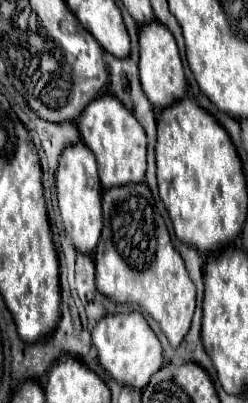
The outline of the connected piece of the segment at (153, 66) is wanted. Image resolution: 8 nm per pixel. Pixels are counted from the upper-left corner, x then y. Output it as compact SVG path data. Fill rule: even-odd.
M156 21L140 27L140 83L156 109L170 107L186 95L186 77L174 35Z

